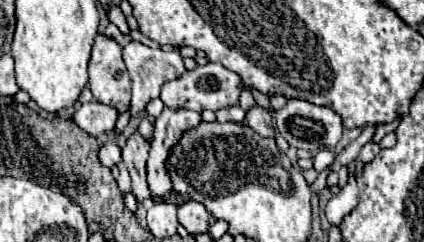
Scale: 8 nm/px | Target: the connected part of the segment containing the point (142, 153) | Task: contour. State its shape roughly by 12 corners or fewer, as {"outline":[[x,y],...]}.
{"outline":[[135,132],[123,148],[131,174],[131,194],[139,202],[151,198],[147,184],[149,142]]}

